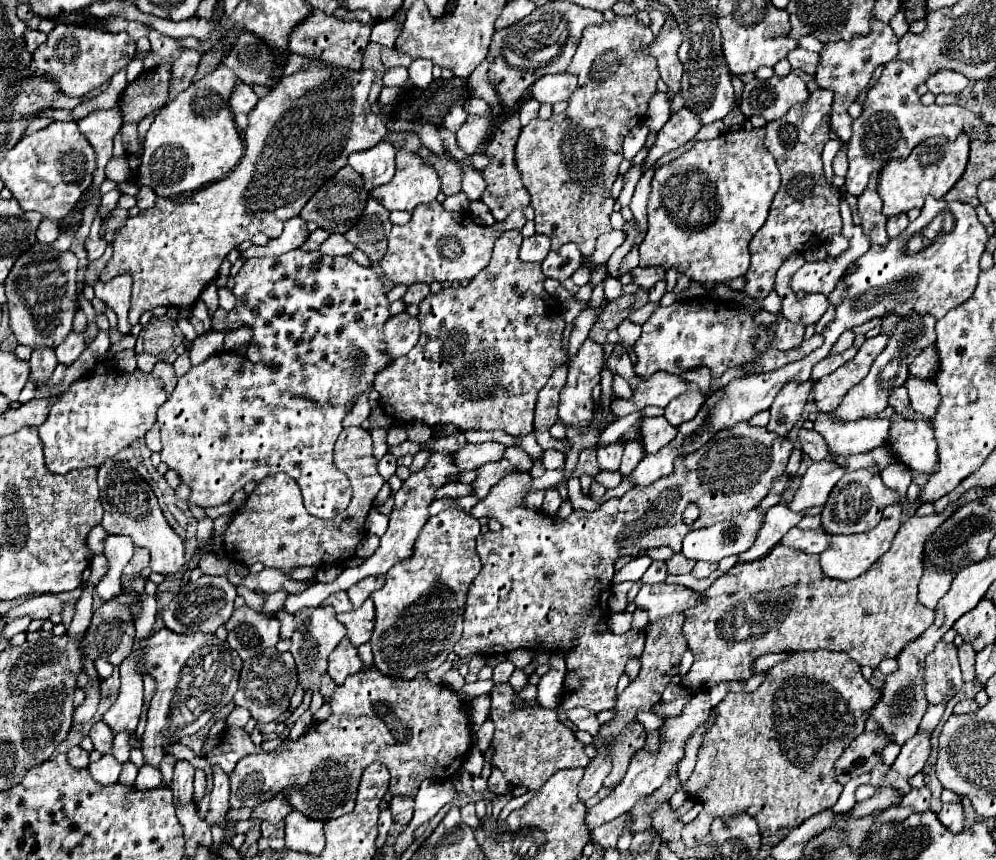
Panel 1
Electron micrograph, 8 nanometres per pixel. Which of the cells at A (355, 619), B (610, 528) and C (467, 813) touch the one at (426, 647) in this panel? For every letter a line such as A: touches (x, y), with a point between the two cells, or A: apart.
A: touches (374, 618)
B: touches (475, 576)
C: apart

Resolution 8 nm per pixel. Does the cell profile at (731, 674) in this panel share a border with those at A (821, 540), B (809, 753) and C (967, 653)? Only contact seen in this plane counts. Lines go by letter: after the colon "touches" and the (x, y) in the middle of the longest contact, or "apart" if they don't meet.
A: touches (797, 549)
B: touches (830, 650)
C: apart

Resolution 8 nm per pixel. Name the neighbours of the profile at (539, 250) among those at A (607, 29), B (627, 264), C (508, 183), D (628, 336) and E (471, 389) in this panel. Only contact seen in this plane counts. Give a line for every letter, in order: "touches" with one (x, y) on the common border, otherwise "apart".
A: touches (546, 236)
B: apart
C: apart
D: apart
E: touches (525, 260)

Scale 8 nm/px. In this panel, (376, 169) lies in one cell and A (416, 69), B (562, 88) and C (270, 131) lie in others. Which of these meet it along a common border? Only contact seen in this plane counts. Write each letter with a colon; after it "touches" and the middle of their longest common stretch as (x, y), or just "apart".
A: apart
B: apart
C: touches (364, 150)

